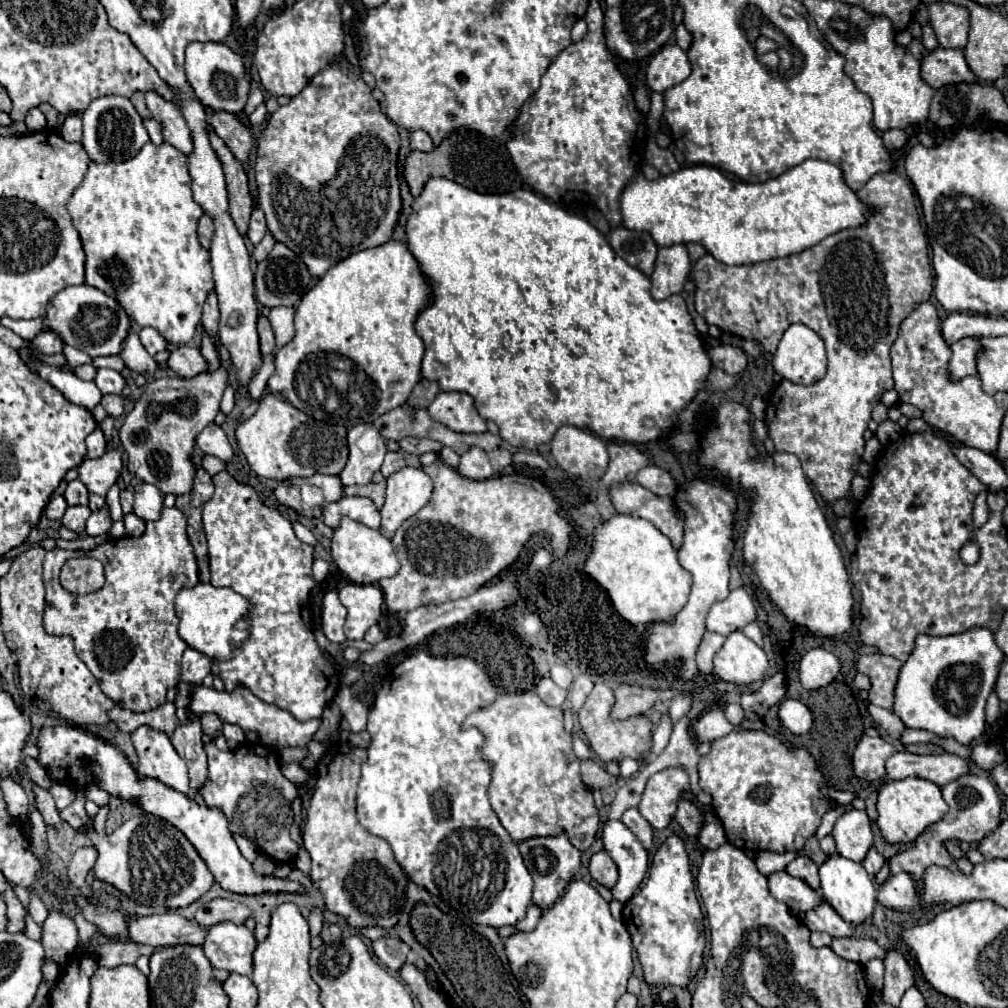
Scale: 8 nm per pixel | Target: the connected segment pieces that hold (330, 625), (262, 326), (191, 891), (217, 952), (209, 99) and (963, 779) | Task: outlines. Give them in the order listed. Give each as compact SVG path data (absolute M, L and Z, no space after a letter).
M326 592L322 602L322 632L330 642L344 642L346 608L340 604L336 592Z
M264 314L258 316L258 334L260 334L260 352L262 352L264 356L272 354L274 348L276 348L276 338L274 338L270 320L268 320Z
M142 812L124 822L114 834L90 832L98 860L94 864L96 878L138 900L142 906L186 908L206 894L214 882L204 860L198 856L188 838L166 820Z
M218 922L204 930L206 938L202 950L214 968L224 968L244 976L252 974L252 952L256 950L252 930L236 926L234 922Z
M190 42L186 48L186 76L192 84L198 100L214 110L226 110L226 112L242 112L250 94L252 78L246 74L246 66L242 62L242 56L230 50L222 42Z
M962 774L960 778L944 784L942 788L942 796L946 800L946 804L950 806L950 810L944 814L942 820L930 824L924 832L922 832L922 846L924 850L920 850L920 838L906 848L904 852L898 852L894 858L888 860L890 866L890 876L896 876L900 872L906 872L912 876L914 884L916 884L916 892L922 894L922 884L924 884L924 872L930 866L946 866L952 868L952 854L948 850L944 850L944 842L948 840L960 840L960 842L980 842L982 838L990 836L998 824L1000 824L1000 812L1002 812L1002 802L998 798L996 786L980 774Z

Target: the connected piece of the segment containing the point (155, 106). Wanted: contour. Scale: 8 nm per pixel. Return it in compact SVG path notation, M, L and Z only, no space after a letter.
M152 90L146 92L146 106L150 114L162 124L164 140L168 140L168 144L176 144L176 148L180 148L180 152L188 156L188 152L192 152L192 138L180 110L170 100Z

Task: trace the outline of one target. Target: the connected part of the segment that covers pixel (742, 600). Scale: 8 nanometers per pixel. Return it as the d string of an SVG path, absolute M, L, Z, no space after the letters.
M738 588L732 590L724 600L712 604L706 618L706 628L710 632L728 636L728 632L734 632L736 628L742 630L746 624L754 620L756 620L754 602L746 588Z

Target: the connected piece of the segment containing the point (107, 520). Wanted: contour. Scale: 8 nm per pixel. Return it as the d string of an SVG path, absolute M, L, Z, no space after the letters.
M104 508L104 510L92 512L92 516L90 516L88 522L86 522L86 534L88 534L88 536L108 534L110 526L112 526L112 518L110 518L110 512Z

